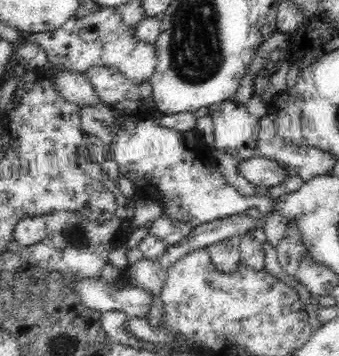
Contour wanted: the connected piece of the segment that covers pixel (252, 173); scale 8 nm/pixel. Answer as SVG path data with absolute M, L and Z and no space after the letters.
M255 155L248 160L240 161L238 172L253 185L270 188L284 183L290 177L287 166L270 158Z

